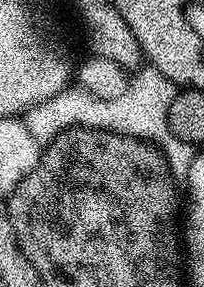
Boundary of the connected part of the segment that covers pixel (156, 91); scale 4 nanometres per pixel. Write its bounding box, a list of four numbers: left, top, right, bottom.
[24,66,180,146]

